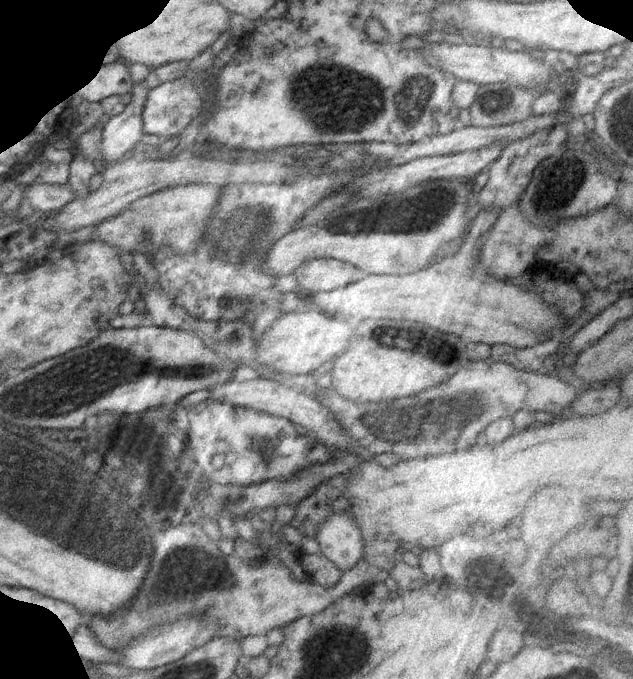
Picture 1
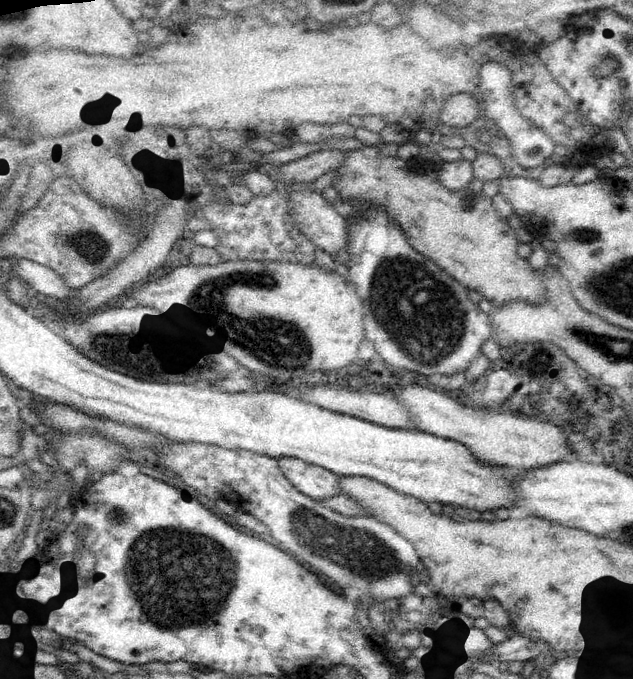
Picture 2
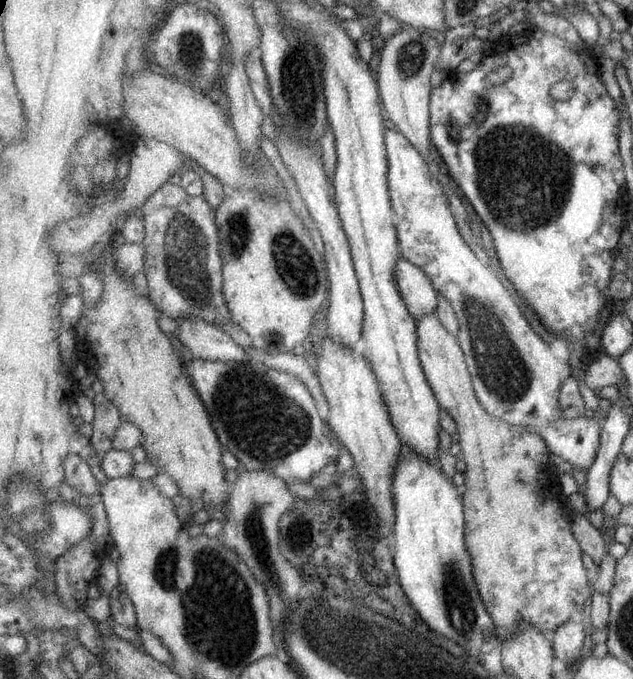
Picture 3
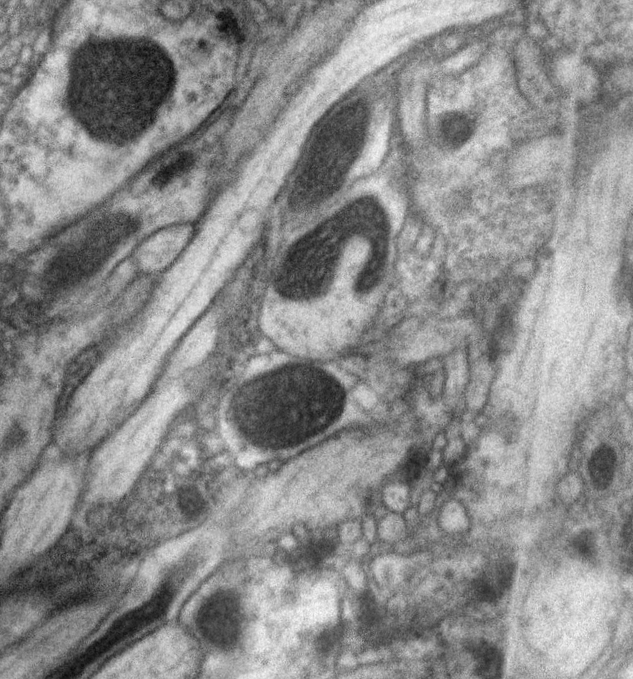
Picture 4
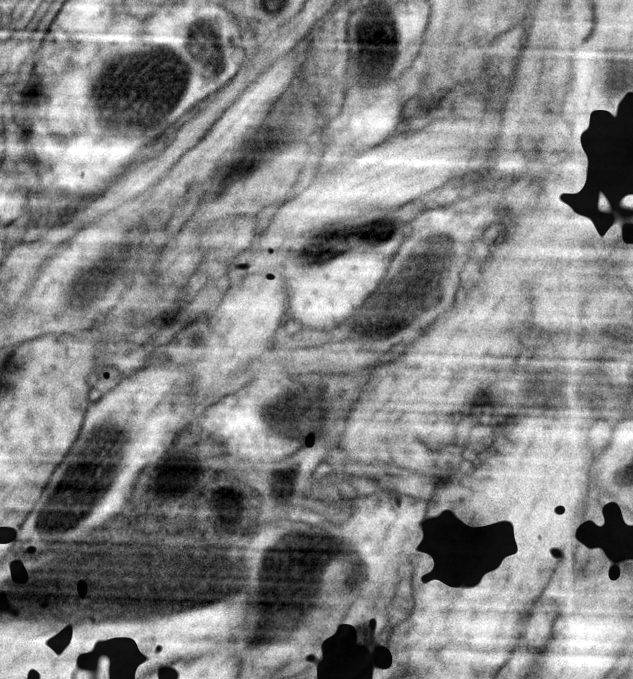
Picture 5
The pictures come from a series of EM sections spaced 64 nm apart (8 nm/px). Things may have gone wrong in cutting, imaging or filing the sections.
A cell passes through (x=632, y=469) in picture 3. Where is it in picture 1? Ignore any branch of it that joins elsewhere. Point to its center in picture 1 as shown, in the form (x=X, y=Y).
(x=41, y=198)

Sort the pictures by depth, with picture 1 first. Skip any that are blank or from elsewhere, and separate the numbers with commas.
1, 5, 3, 2, 4

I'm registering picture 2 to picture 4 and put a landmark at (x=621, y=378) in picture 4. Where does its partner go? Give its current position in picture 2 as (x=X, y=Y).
(x=267, y=5)

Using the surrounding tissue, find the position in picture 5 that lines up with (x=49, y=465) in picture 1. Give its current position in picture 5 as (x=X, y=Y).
(x=118, y=552)

